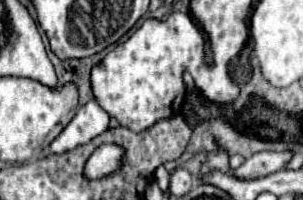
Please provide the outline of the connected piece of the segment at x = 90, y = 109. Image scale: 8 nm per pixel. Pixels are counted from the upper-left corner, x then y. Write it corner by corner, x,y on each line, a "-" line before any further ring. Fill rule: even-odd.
90,100
76,112
72,122
60,132
60,136
56,140
52,140
52,144
46,148
46,152
62,154
76,146
88,144
92,138
102,134
108,128
108,124
110,124
110,116
106,114
106,110
102,110
96,100

